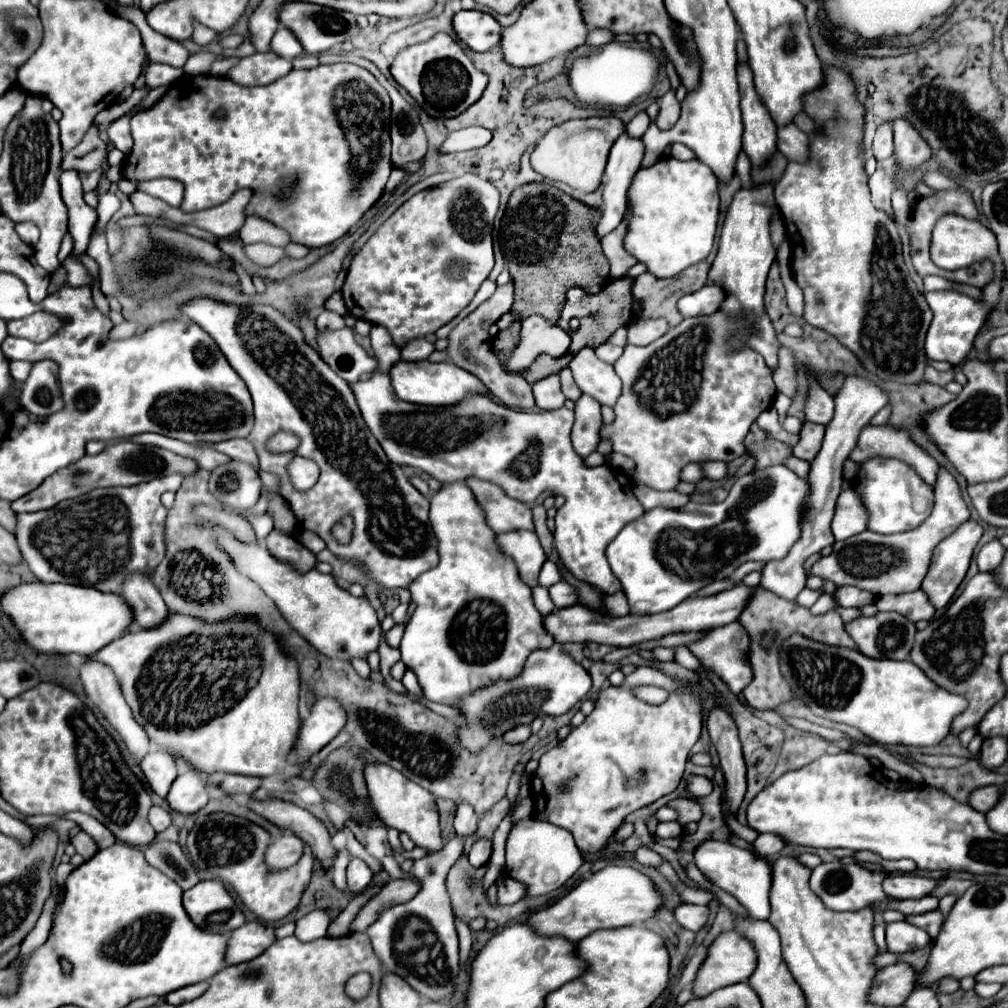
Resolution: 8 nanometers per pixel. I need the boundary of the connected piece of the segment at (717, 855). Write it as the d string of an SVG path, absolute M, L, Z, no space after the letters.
M706 841L702 843L696 853L696 867L704 873L708 881L718 885L720 889L734 895L740 905L748 911L754 919L766 919L770 915L770 885L772 885L772 871L770 863L762 857L756 857L752 851L744 851L728 841Z

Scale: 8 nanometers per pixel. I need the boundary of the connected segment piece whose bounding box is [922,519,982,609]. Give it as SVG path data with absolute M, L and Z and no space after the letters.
M968 519L950 537L946 537L944 541L940 541L940 545L936 545L930 571L922 581L922 589L928 593L928 597L932 599L932 605L936 609L942 609L944 605L950 603L952 595L956 593L958 585L962 583L962 579L964 579L964 575L966 575L966 571L970 567L970 559L972 559L972 553L974 553L976 545L978 545L980 537L982 537L982 527L974 519Z

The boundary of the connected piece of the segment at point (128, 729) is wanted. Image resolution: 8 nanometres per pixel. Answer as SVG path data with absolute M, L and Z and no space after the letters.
M88 659L82 669L80 669L80 679L82 679L82 685L84 685L84 691L88 695L88 699L100 709L102 717L110 723L110 727L120 735L122 743L126 745L126 749L136 757L136 759L142 759L146 753L148 753L148 737L144 733L144 729L134 721L132 713L130 713L130 707L128 703L124 701L122 697L122 691L120 691L120 685L112 673L112 669L108 669L106 665L98 663L98 661L92 661Z

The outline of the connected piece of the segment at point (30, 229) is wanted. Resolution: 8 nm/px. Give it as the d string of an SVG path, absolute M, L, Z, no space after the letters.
M20 223L20 225L16 225L16 233L28 245L36 245L38 243L38 237L40 237L40 229L36 229L36 225L32 225L32 223Z

